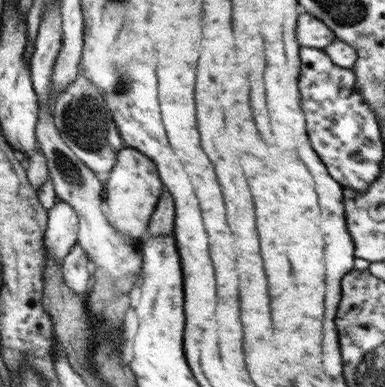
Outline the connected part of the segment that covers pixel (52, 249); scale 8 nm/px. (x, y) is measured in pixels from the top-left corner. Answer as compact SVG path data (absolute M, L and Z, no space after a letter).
M59 201L48 210L48 223L44 232L46 252L61 263L76 245L78 216L70 204Z

